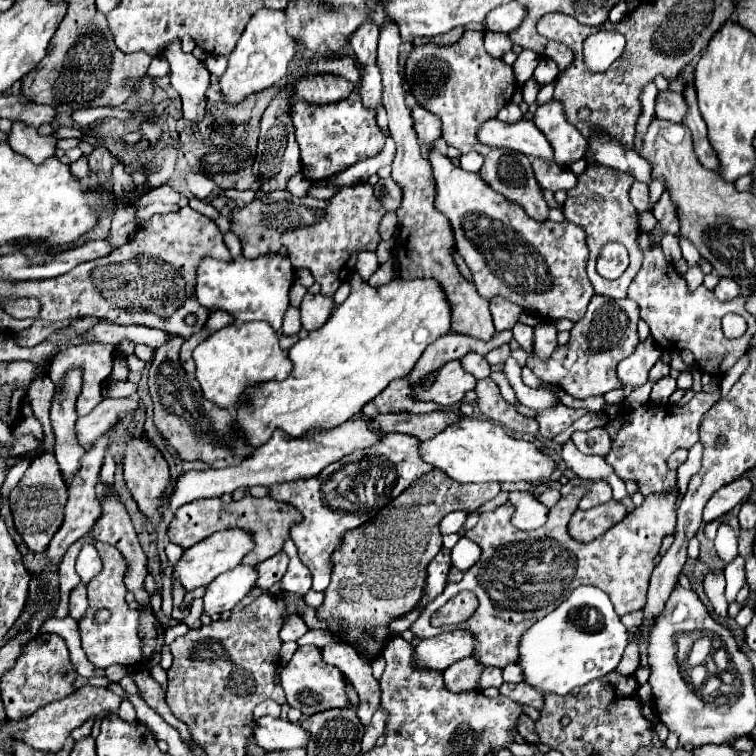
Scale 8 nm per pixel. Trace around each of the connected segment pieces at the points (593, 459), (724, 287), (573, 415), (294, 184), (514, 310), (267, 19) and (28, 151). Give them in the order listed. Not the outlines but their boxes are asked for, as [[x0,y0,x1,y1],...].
[[561,438,628,500],[714,278,742,300],[536,404,586,438],[287,170,311,198],[490,296,522,331],[220,8,296,104],[8,120,56,164]]

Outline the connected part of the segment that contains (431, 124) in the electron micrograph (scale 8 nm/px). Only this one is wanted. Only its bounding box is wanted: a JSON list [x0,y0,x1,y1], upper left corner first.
[412,106,442,154]

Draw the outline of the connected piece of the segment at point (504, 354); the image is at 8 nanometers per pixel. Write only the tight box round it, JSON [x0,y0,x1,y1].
[484,344,510,366]

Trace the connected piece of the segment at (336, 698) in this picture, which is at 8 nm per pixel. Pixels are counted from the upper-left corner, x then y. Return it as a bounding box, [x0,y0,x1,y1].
[280,646,352,716]

